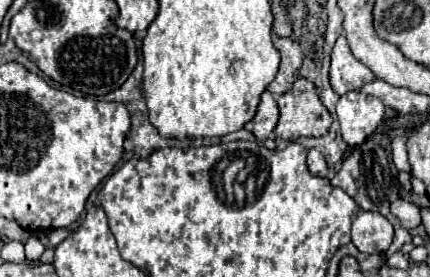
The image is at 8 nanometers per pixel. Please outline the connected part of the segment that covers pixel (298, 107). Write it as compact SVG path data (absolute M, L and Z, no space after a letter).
M298 78L292 90L278 98L278 106L280 120L274 134L284 142L294 142L302 136L318 138L332 124L330 112L320 102L314 84L304 78Z

